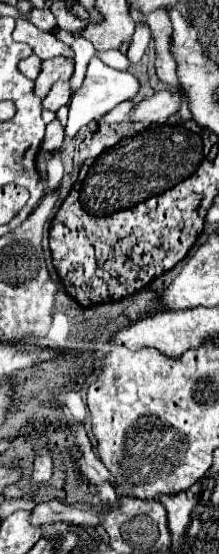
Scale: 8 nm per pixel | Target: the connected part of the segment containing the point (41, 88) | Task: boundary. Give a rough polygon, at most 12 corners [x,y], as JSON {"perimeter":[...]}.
{"perimeter":[[74,59],[42,61],[34,95],[44,99],[56,81],[68,81]]}

